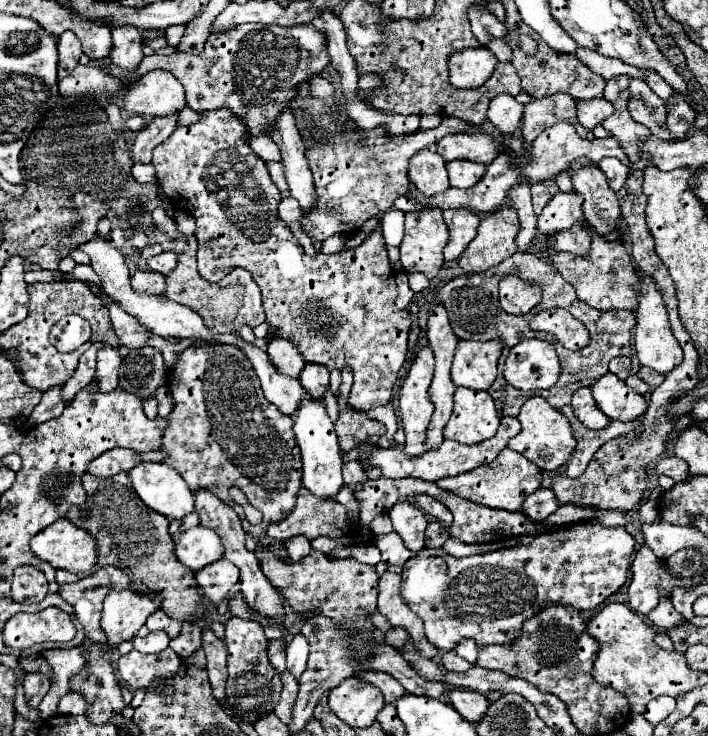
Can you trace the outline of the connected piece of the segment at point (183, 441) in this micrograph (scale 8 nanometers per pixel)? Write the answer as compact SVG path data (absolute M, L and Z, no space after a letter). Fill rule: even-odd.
M188 346L170 370L168 386L174 396L174 410L168 416L162 442L162 450L168 452L164 462L178 470L192 492L200 486L208 488L232 506L248 534L266 536L270 522L280 522L290 514L302 486L300 448L292 434L294 420L280 414L264 398L254 368L236 346ZM230 486L238 486L248 502L264 514L258 526L252 526L242 506L230 500Z

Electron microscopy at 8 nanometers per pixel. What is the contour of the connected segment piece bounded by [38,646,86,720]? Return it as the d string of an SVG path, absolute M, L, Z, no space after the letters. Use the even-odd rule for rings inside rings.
M74 646L68 650L46 650L42 656L48 660L52 668L50 692L40 702L40 716L46 720L56 714L58 700L70 692L70 678L78 674L86 666L86 652L82 646Z

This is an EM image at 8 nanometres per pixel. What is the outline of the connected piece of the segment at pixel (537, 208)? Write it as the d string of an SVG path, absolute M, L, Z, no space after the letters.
M532 184L530 186L530 190L532 190L532 204L534 204L534 212L536 214L540 214L542 212L542 208L548 204L548 200L550 200L550 192L548 192L548 188L544 186L544 184Z

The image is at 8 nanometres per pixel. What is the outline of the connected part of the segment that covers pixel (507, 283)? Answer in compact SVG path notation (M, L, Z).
M506 276L500 282L500 306L510 314L528 314L540 302L540 288L522 282L518 276Z

